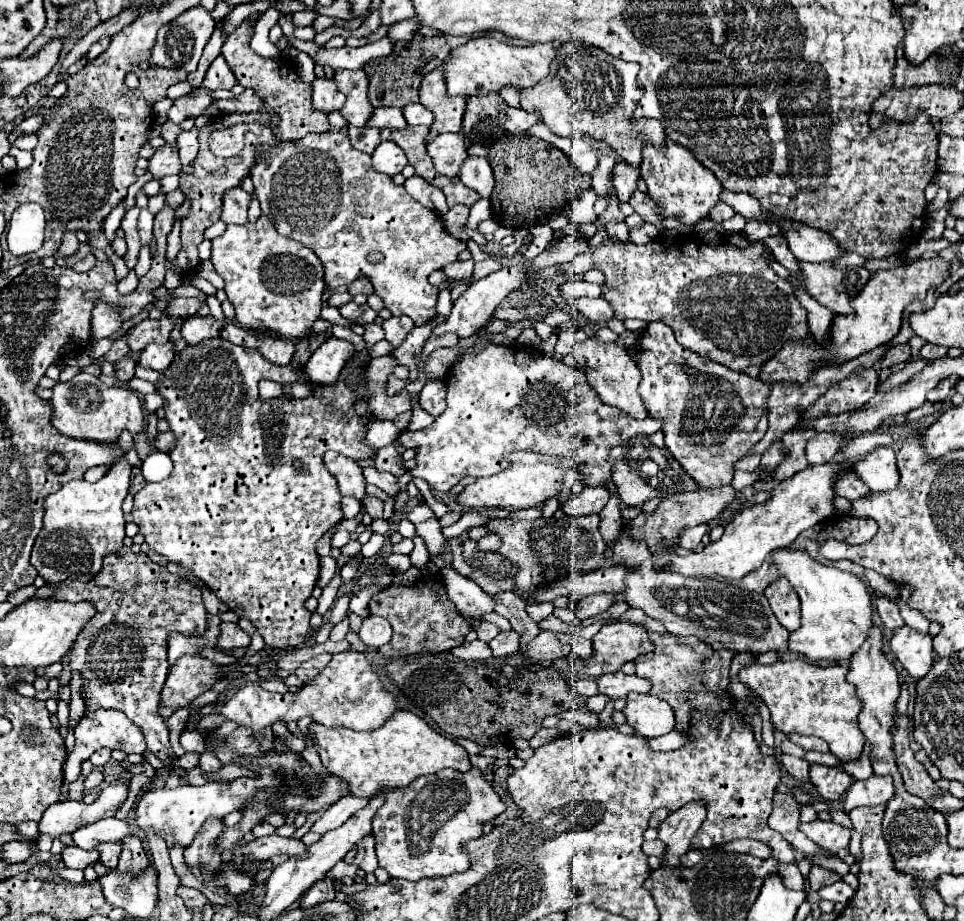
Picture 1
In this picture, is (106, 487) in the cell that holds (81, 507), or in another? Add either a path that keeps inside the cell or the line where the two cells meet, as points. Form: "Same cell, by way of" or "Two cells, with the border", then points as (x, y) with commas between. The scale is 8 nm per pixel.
Same cell, by way of (99, 490)

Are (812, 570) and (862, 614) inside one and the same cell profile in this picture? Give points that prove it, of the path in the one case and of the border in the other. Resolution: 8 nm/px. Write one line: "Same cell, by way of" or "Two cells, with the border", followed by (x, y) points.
Same cell, by way of (832, 593)

